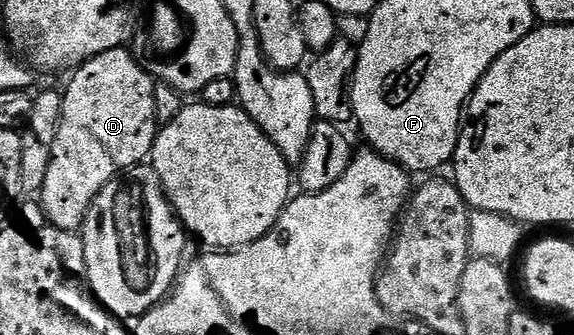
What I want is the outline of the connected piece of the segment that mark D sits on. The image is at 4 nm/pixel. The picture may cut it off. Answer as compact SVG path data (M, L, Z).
M126 47L92 57L70 77L66 91L61 92L62 116L40 202L53 226L77 232L100 189L114 176L151 158L160 124L154 100L156 80Z

